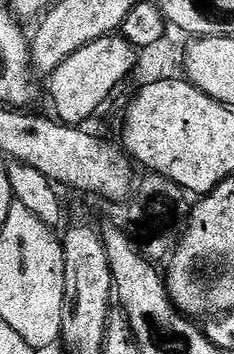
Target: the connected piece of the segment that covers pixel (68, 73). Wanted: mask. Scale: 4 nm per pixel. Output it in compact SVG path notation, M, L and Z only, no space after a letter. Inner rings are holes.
M122 34L103 36L66 58L48 78L50 98L60 122L79 127L93 119L116 86L133 75L138 58L139 51Z

